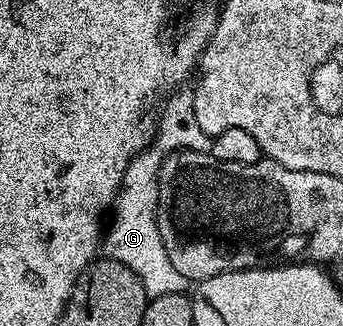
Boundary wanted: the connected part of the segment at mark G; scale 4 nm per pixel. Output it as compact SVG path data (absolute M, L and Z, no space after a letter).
M184 85L174 92L167 112L157 119L157 134L146 151L141 151L131 159L123 178L123 185L115 196L113 210L105 227L101 240L102 250L106 258L121 261L141 281L148 296L154 297L165 293L184 293L188 290L189 280L177 273L173 261L169 261L169 253L165 249L165 241L161 241L159 232L159 174L167 158L175 151L210 151L212 136L197 125L197 113L193 113L194 90Z

